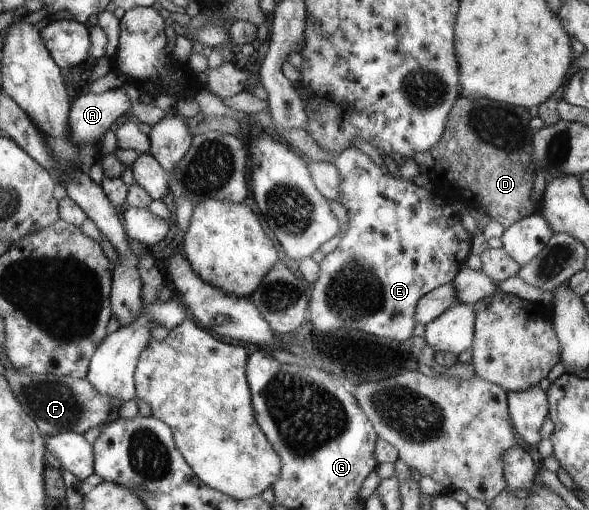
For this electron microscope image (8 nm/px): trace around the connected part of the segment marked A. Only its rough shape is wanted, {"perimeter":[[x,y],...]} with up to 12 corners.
{"perimeter":[[126,86],[79,96],[69,109],[73,143],[98,144],[131,112]]}

